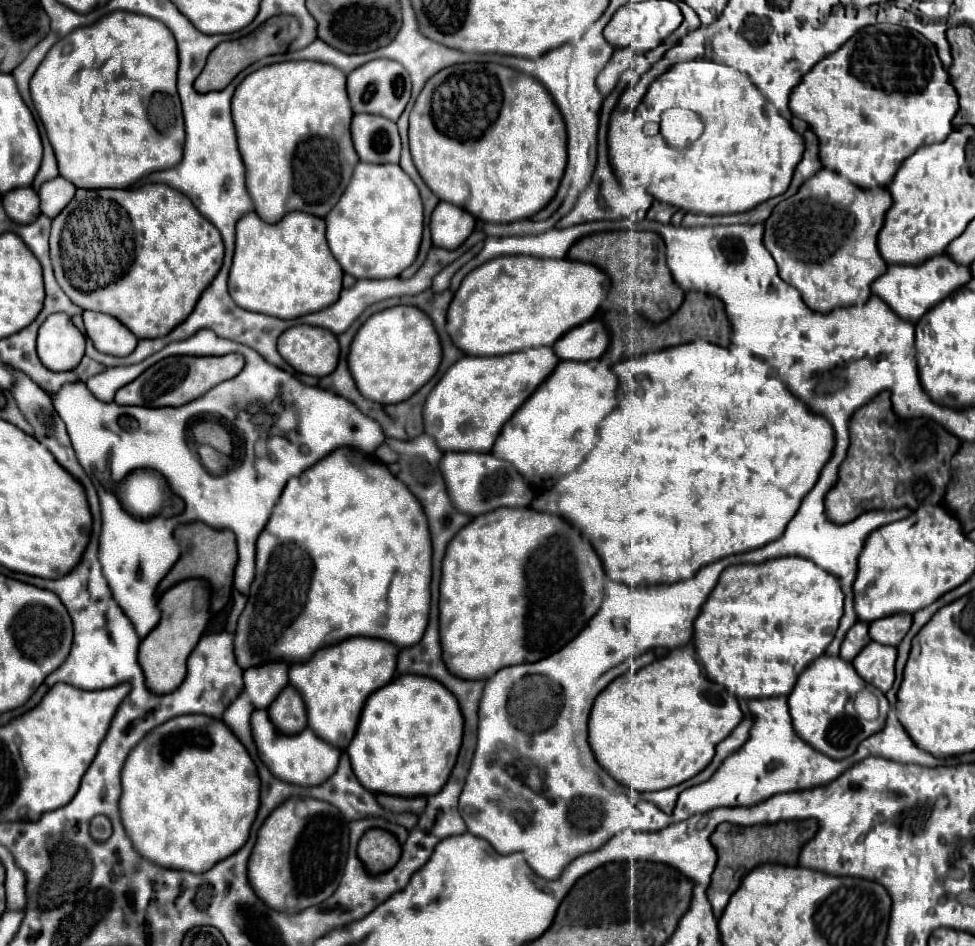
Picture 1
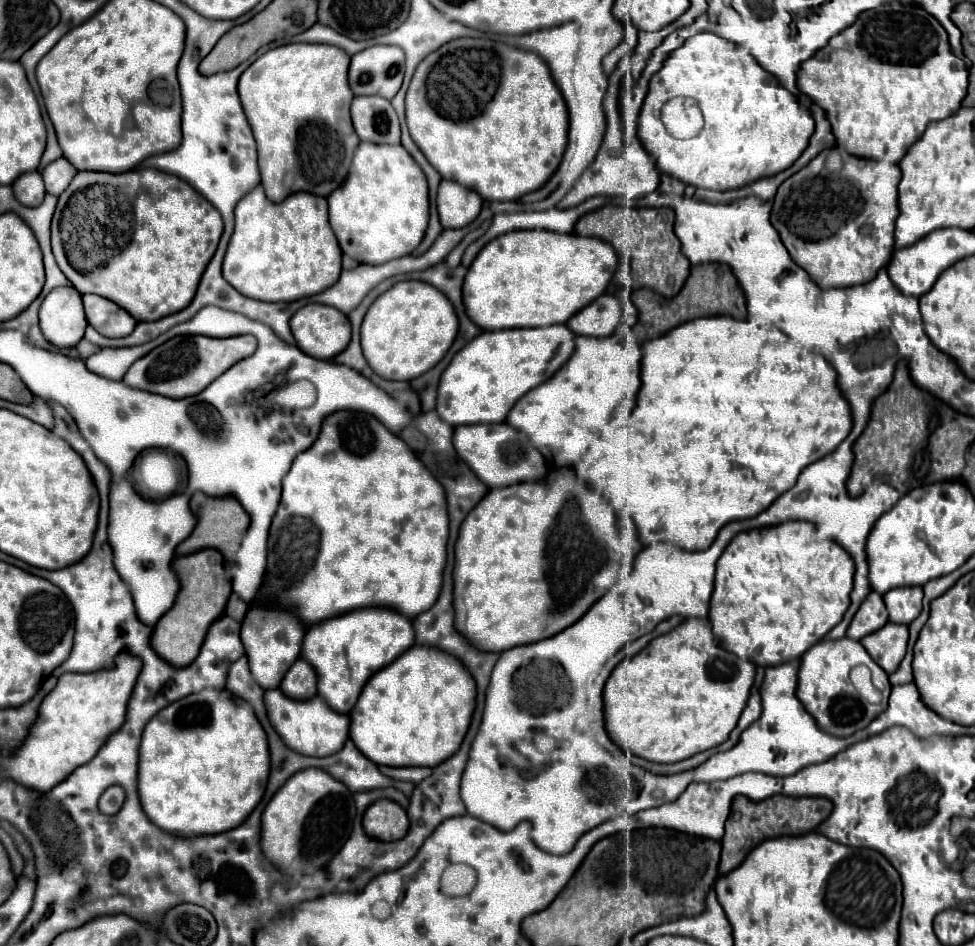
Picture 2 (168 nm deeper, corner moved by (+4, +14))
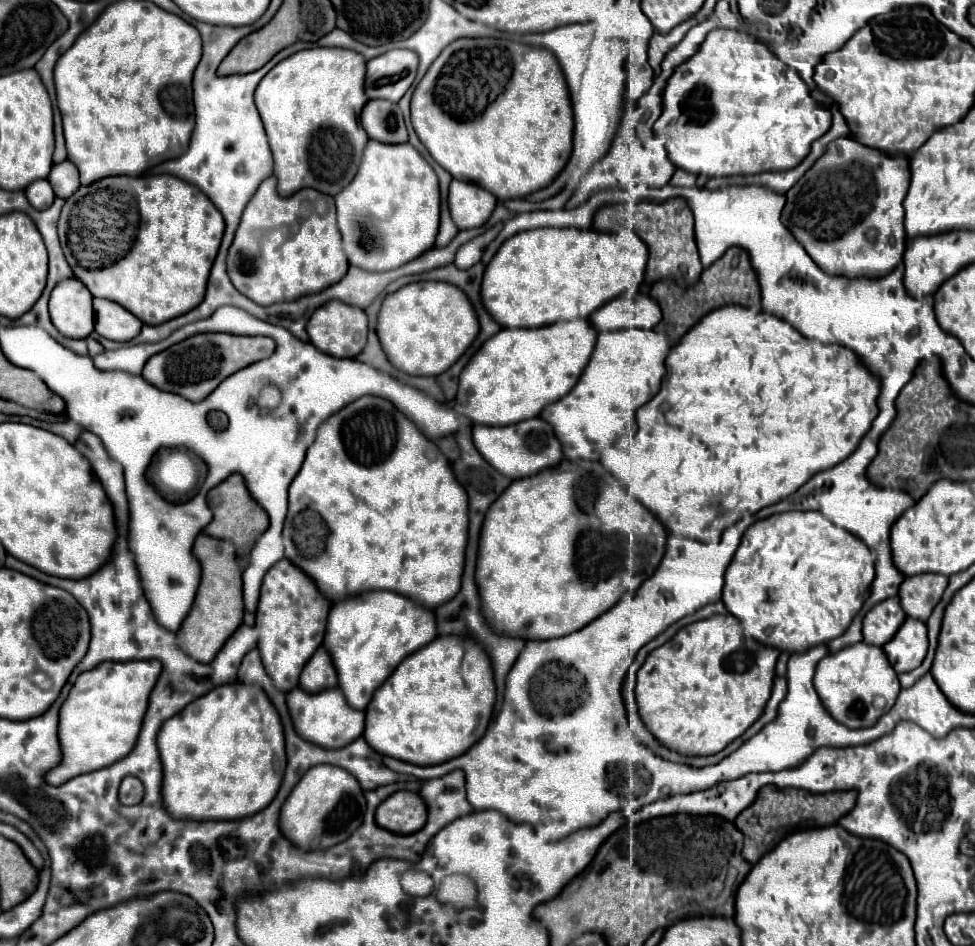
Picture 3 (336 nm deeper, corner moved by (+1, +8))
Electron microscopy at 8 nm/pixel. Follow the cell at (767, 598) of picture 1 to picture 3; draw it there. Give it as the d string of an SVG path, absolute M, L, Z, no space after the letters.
M792 510L758 520L746 530L726 570L722 600L728 612L740 620L744 634L750 634L758 642L774 646L782 652L806 652L812 646L830 642L832 638L844 634L870 596L872 578L874 554L858 536L836 526L818 510Z

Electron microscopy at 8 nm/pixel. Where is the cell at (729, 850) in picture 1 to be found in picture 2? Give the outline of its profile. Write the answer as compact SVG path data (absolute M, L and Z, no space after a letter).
M735 796L731 802L731 812L725 822L725 836L721 840L721 864L719 876L729 874L737 868L745 856L763 840L779 836L803 836L819 826L829 814L833 804L827 798L789 798L789 796L771 796L761 802L751 802L745 796Z

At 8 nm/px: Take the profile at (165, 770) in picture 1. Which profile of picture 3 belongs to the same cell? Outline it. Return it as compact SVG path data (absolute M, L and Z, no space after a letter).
M232 682L216 686L162 724L158 750L164 766L166 810L182 820L238 820L268 806L284 778L284 728L264 690Z

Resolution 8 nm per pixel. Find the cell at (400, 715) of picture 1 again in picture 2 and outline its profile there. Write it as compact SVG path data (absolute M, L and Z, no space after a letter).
M411 646L365 684L353 712L349 738L377 766L435 768L453 756L471 722L475 680L453 656L429 646Z

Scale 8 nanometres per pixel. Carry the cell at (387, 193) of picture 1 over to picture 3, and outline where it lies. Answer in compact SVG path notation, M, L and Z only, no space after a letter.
M368 140L356 178L340 194L336 194L336 210L348 262L364 270L394 270L434 246L440 224L438 176L412 144L406 142L400 146L388 146L384 142Z

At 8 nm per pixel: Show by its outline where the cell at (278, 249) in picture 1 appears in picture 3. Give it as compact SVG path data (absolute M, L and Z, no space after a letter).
M268 176L244 208L228 250L228 276L236 290L260 306L292 302L340 282L346 270L348 258L338 236L334 198L308 188L284 198L276 192L276 178Z

